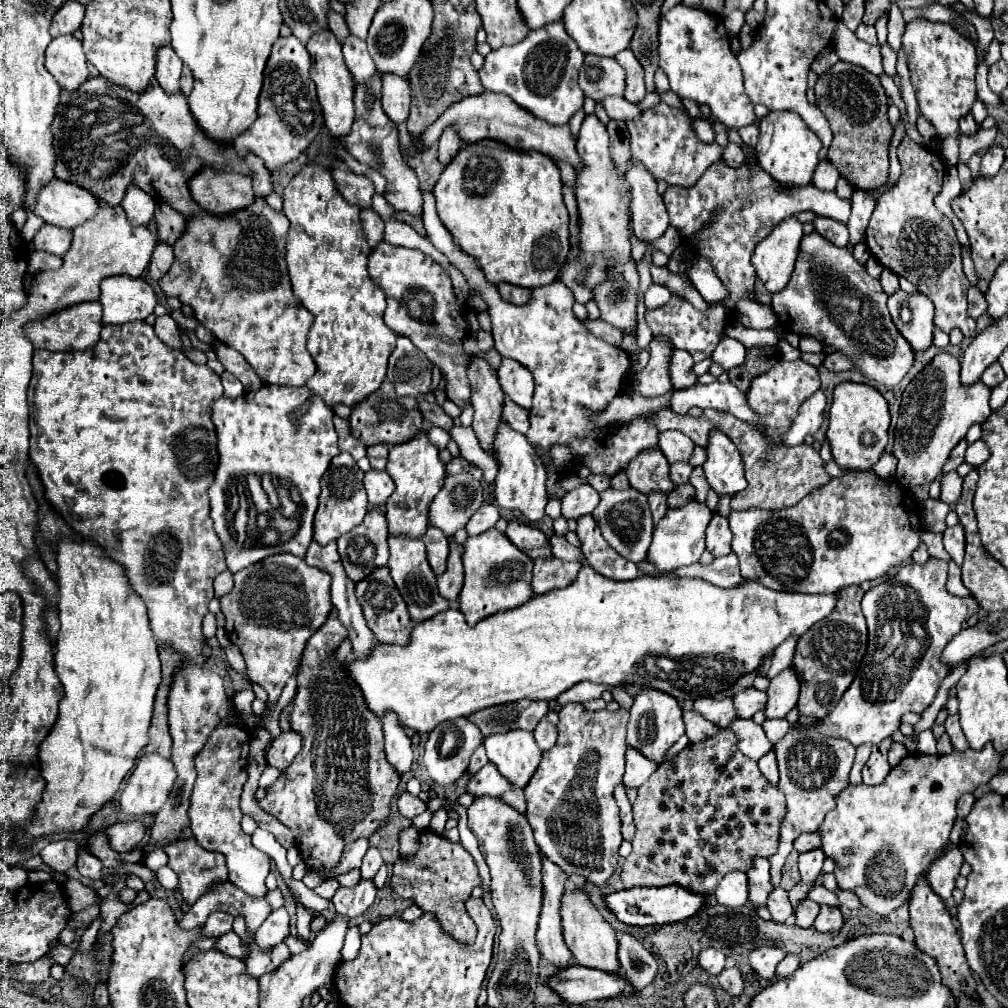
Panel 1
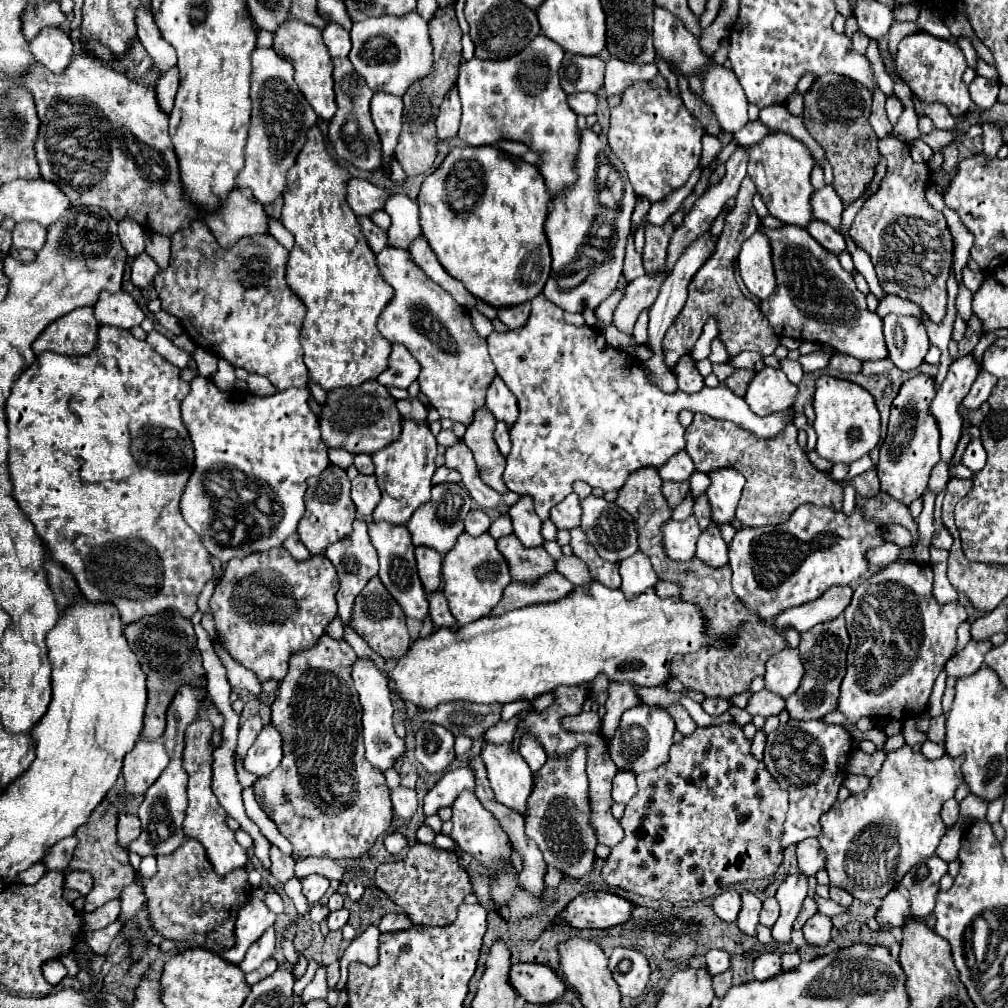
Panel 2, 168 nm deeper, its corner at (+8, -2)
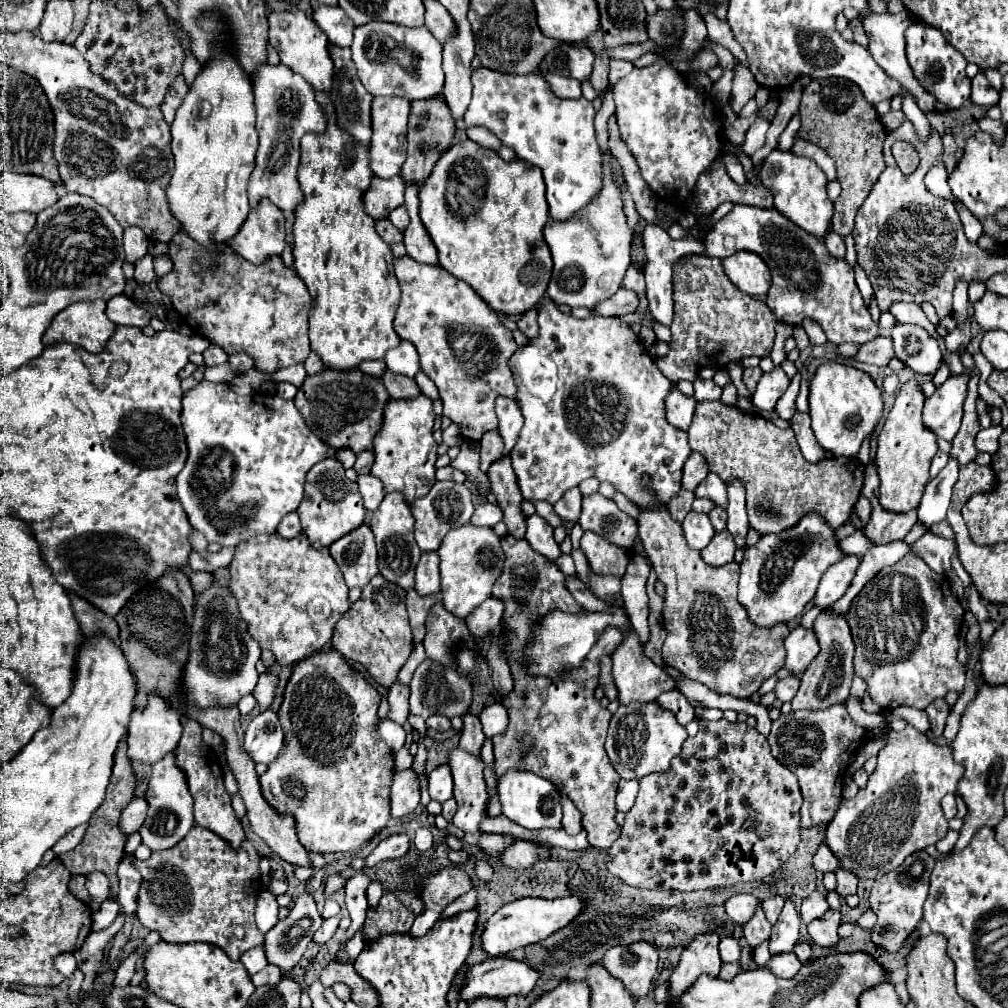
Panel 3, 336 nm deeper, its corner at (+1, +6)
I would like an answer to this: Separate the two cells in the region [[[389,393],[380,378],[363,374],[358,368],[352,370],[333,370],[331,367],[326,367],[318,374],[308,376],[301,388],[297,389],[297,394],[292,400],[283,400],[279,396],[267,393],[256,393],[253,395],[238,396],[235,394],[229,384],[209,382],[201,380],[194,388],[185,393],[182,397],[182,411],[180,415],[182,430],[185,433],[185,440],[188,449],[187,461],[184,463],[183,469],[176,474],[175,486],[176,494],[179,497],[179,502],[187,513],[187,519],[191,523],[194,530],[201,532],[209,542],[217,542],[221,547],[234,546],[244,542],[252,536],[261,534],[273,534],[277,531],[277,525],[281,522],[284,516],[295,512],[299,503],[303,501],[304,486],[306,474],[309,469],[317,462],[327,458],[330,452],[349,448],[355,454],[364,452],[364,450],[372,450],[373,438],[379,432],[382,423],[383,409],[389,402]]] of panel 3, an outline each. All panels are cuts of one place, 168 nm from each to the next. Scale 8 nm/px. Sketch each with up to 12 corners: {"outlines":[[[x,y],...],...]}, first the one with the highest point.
{"outlines":[[[358,368],[307,375],[292,400],[331,452],[372,450],[389,393]],[[201,380],[176,494],[221,547],[275,533],[331,452],[293,400]]]}

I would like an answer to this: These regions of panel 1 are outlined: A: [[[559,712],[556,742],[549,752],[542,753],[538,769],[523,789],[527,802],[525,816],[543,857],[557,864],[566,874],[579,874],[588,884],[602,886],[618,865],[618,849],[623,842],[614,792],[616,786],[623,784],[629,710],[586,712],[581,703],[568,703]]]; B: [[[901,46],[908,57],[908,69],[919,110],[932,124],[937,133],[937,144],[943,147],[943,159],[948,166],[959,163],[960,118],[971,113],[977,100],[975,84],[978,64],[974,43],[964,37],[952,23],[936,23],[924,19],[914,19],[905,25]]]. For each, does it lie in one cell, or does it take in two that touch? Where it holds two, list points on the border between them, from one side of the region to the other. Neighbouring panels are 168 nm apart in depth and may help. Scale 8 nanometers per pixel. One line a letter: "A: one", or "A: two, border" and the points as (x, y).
A: one
B: one

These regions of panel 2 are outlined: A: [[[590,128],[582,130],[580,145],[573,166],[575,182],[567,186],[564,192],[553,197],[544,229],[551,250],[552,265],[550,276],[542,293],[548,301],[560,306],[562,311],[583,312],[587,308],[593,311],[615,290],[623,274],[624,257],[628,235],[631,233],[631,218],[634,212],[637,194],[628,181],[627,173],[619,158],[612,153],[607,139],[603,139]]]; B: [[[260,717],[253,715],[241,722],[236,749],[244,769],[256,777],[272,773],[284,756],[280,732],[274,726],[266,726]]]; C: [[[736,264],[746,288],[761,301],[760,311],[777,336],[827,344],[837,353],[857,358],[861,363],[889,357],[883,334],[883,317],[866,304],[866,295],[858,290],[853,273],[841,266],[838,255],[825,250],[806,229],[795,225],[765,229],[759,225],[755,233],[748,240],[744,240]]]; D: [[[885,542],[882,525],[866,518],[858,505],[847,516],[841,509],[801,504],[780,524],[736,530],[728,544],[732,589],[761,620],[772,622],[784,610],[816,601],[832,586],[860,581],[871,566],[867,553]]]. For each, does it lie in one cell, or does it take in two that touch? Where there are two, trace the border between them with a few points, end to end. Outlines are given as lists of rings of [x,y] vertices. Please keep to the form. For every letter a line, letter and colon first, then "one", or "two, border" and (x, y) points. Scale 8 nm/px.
A: one
B: two, border (264, 724), (253, 742), (243, 759)
C: two, border (765, 229), (771, 245), (775, 288), (772, 293), (761, 301)
D: one

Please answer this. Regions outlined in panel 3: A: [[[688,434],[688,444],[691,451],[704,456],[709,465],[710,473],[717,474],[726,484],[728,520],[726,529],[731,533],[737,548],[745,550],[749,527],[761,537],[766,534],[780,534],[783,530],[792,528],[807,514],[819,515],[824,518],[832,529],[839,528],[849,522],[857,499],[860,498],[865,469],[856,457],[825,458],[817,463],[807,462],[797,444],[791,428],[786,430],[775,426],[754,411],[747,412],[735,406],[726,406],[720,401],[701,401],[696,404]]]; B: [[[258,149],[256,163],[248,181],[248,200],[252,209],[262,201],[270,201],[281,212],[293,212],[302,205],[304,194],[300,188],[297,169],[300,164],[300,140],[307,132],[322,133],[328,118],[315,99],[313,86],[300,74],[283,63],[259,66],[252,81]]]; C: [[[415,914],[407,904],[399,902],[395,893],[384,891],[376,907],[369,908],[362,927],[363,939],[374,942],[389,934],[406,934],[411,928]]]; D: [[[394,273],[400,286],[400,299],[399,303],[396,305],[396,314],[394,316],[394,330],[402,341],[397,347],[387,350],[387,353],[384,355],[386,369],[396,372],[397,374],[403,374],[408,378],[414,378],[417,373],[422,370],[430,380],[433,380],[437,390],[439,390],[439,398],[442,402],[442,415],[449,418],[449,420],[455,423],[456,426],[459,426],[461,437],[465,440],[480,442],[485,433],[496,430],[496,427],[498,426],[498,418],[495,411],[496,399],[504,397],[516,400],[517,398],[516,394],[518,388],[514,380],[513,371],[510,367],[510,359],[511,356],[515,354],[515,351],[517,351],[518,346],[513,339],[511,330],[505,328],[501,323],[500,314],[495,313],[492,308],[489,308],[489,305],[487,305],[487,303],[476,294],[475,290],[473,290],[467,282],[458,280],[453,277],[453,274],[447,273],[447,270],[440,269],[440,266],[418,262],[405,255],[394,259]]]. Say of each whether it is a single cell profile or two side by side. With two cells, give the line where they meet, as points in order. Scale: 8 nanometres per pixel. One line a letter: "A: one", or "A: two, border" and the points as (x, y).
A: two, border (726, 484), (734, 480), (741, 482), (744, 490), (747, 523), (750, 526)
B: one
C: one
D: two, border (402, 341), (406, 339), (415, 348), (420, 370)

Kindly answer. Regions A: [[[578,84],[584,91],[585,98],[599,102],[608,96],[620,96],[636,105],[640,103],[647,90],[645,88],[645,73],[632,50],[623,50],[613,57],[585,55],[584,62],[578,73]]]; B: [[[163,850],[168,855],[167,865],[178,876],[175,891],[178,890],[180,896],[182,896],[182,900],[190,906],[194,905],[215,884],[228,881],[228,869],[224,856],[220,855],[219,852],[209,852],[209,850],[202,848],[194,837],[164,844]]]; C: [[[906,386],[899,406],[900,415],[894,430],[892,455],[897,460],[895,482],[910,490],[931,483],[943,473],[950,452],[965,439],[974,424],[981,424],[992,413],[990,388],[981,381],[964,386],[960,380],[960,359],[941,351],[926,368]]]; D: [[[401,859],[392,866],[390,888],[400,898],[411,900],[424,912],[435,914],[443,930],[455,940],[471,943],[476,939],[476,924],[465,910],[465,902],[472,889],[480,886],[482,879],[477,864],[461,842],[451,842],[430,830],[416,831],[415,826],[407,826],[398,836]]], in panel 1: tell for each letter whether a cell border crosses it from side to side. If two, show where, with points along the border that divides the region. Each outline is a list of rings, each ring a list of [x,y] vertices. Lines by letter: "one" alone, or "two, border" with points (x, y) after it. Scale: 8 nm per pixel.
A: two, border (613, 56), (625, 73), (623, 96)
B: one
C: one
D: two, border (421, 831), (419, 834), (419, 846), (412, 857), (401, 859)

